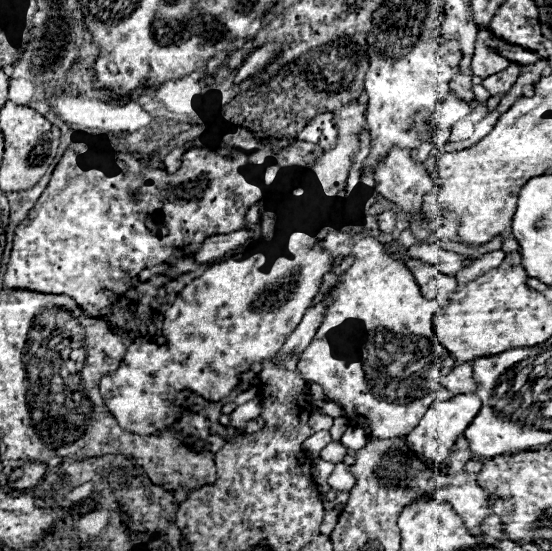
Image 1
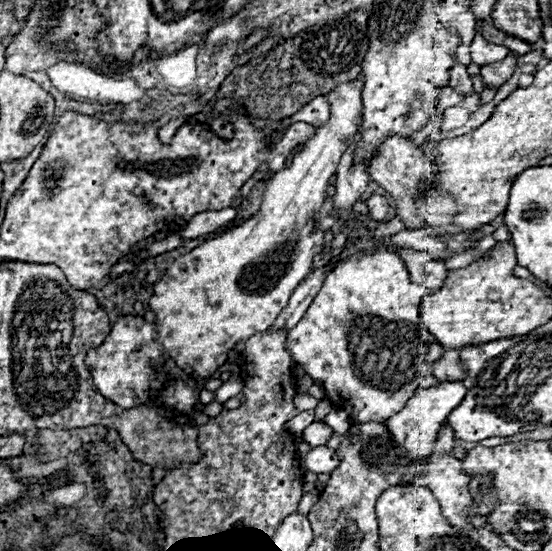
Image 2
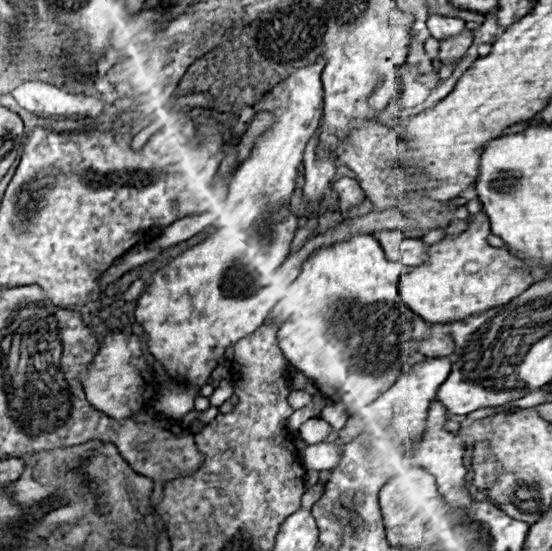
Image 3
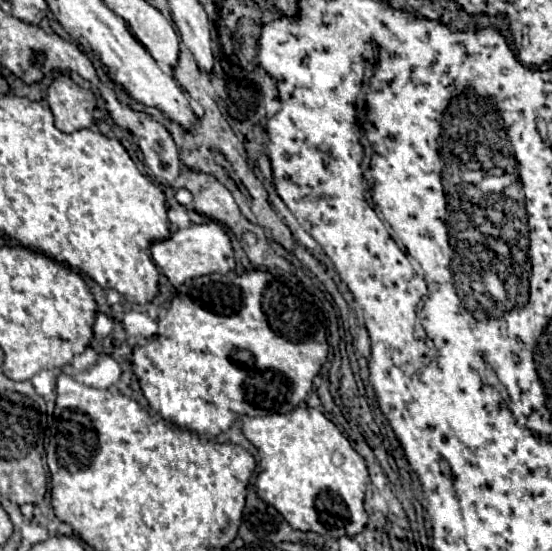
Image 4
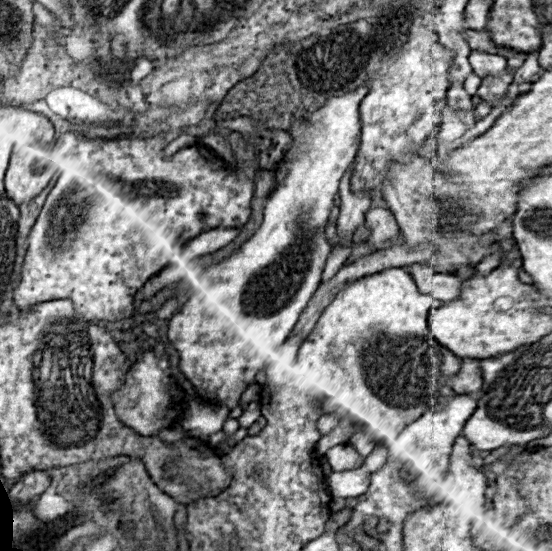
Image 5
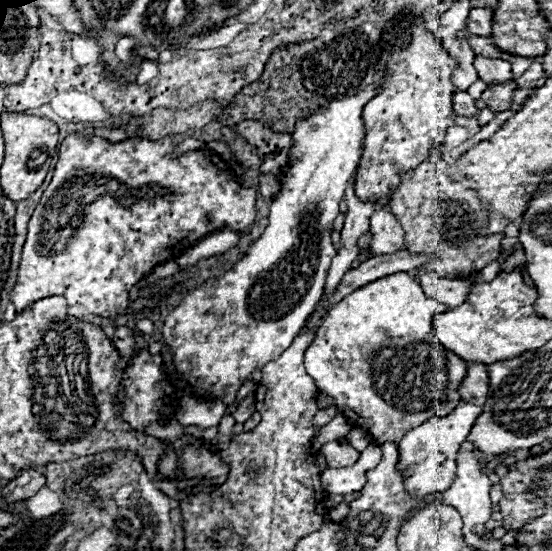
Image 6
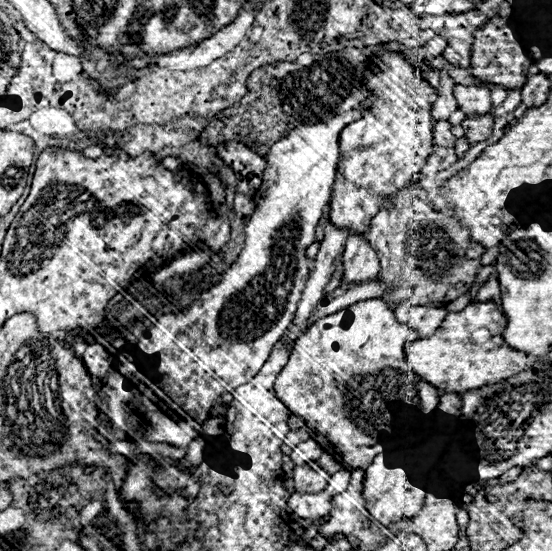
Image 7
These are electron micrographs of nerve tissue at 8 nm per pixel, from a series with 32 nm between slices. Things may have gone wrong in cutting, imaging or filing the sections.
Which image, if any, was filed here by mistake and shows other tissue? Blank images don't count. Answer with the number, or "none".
4

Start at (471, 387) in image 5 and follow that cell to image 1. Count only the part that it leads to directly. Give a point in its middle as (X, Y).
(459, 381)

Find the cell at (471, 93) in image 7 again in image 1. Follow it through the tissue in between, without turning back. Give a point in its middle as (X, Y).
(486, 61)

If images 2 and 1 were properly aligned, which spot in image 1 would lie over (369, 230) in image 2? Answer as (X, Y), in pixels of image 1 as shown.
(379, 247)

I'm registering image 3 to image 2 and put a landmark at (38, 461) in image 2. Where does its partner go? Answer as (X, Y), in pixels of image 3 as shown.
(38, 482)

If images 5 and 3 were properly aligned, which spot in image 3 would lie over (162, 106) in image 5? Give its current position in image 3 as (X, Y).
(131, 95)

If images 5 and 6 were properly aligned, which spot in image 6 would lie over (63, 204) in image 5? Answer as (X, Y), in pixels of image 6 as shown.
(58, 200)

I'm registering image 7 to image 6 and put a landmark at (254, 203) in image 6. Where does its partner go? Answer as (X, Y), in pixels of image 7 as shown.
(229, 224)

